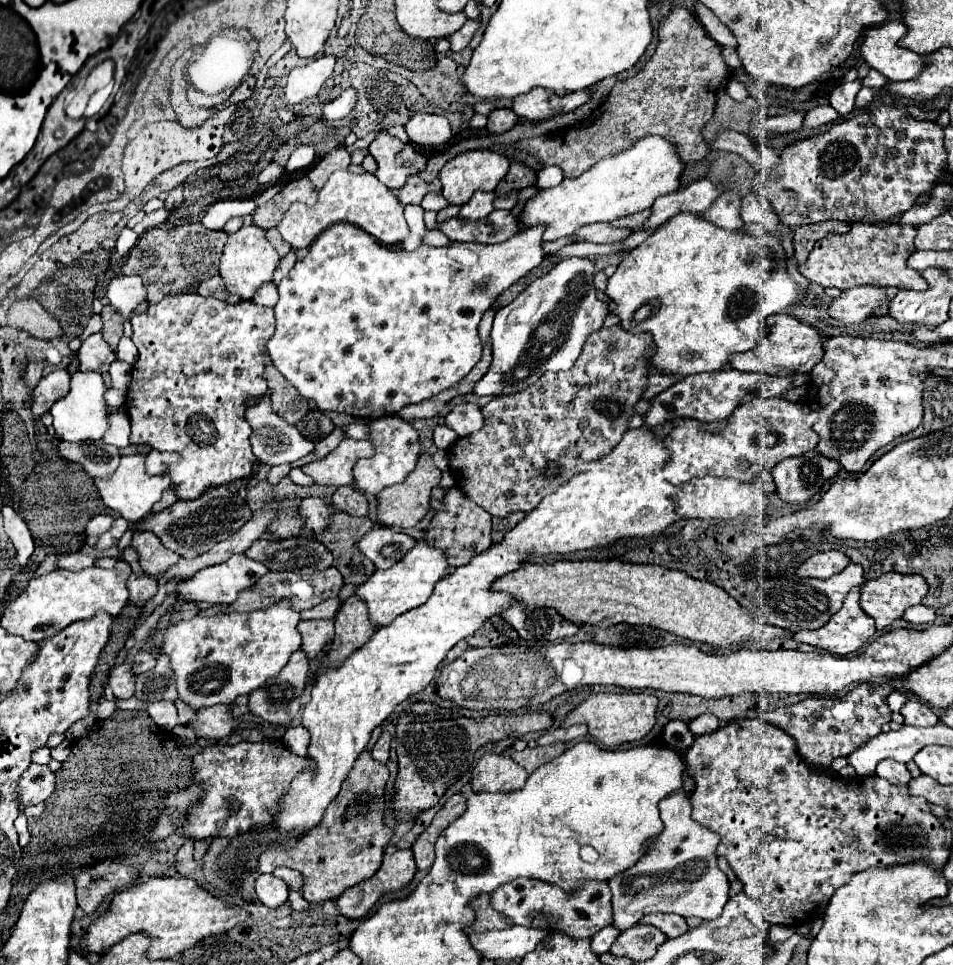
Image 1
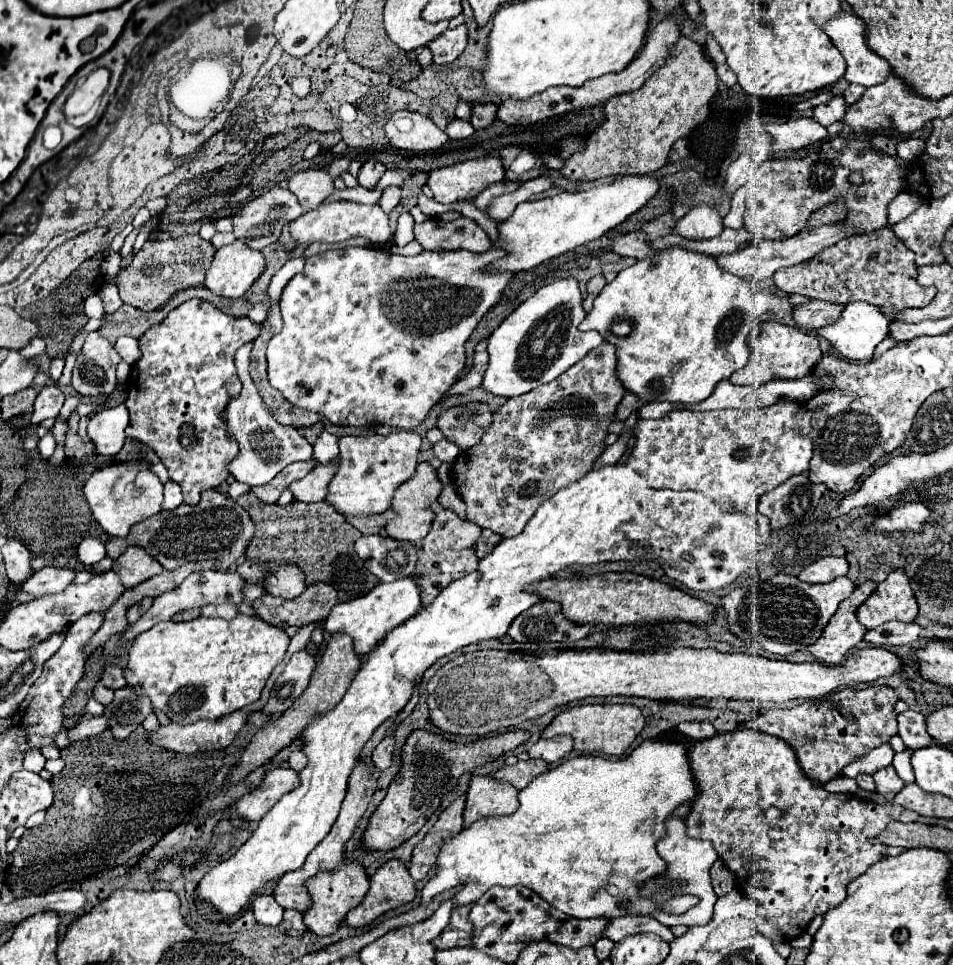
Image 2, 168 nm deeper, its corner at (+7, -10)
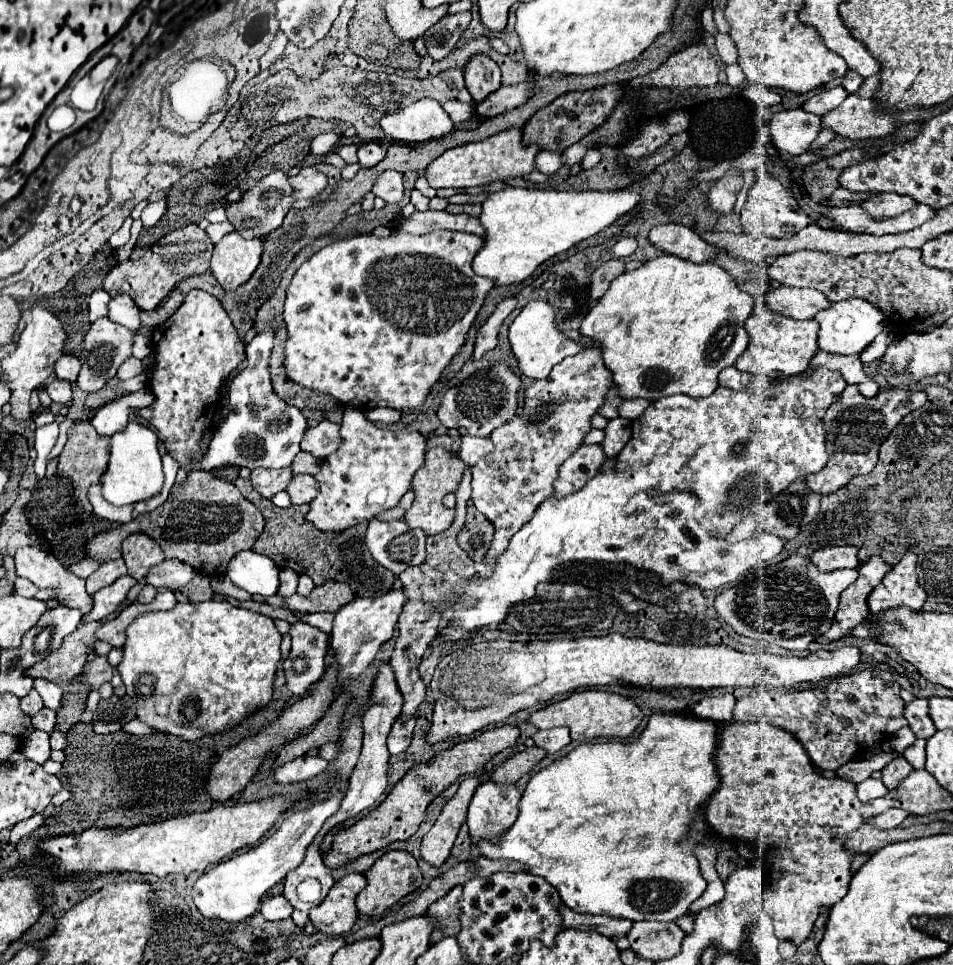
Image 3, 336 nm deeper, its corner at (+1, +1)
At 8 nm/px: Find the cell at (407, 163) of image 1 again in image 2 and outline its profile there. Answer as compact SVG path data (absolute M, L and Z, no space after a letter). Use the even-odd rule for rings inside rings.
M368 161L368 163L364 163L364 165L360 167L360 173L358 173L358 185L368 187L368 189L376 187L376 183L378 183L378 179L384 175L384 171L386 171L386 167L384 167L382 163L378 163L378 161Z

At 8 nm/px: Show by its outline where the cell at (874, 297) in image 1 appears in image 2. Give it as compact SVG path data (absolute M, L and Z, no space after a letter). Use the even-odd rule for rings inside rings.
M806 301L792 309L792 317L800 329L820 329L834 323L844 307L826 301Z

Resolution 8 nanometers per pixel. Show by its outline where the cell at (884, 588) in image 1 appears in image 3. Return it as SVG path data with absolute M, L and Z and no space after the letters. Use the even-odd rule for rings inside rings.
M910 552L902 556L902 560L886 574L882 584L878 584L868 596L868 608L874 616L900 606L918 612L924 602L926 592L916 580L916 556Z

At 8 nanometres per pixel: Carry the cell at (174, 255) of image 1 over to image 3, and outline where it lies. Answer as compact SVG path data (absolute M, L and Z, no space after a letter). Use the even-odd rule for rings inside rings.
M198 224L174 228L172 232L162 236L156 244L152 244L142 258L124 260L124 262L116 264L104 280L104 290L110 296L128 294L136 302L138 308L154 310L172 292L172 288L180 280L194 276L194 274L204 274L210 270L212 250L214 250L212 240Z

